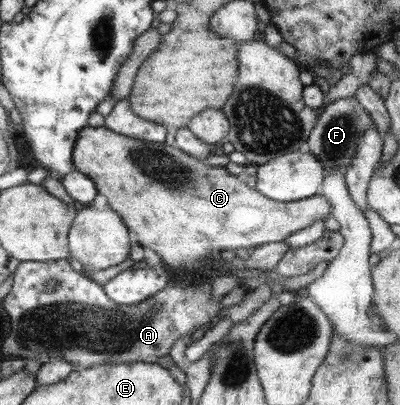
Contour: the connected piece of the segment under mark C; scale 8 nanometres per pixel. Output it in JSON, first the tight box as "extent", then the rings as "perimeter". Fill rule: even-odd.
{"extent":[73,126,332,279],"perimeter":[[[105,126],[84,127],[75,142],[73,153],[73,169],[90,176],[98,184],[99,191],[103,191],[109,199],[109,208],[126,219],[127,227],[137,233],[138,241],[144,248],[152,249],[159,255],[172,277],[202,279],[199,267],[203,267],[215,251],[220,255],[221,251],[233,251],[240,247],[250,250],[261,244],[281,242],[289,235],[311,227],[319,219],[325,221],[332,213],[330,201],[321,193],[299,201],[278,202],[251,189],[245,182],[241,183],[239,177],[229,175],[223,166],[209,167],[205,161],[201,163],[175,147],[121,135]]]}

